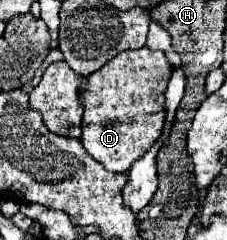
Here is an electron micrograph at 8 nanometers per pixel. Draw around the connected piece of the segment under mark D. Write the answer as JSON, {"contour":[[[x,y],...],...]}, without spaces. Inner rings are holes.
{"contour":[[[148,47],[128,49],[110,59],[104,67],[88,77],[84,93],[84,123],[82,145],[112,173],[126,173],[130,165],[140,159],[154,141],[162,135],[164,127],[164,91],[172,75],[172,65],[162,51]],[[114,101],[114,113],[108,113],[104,105]],[[122,101],[122,111],[118,103]]]}

